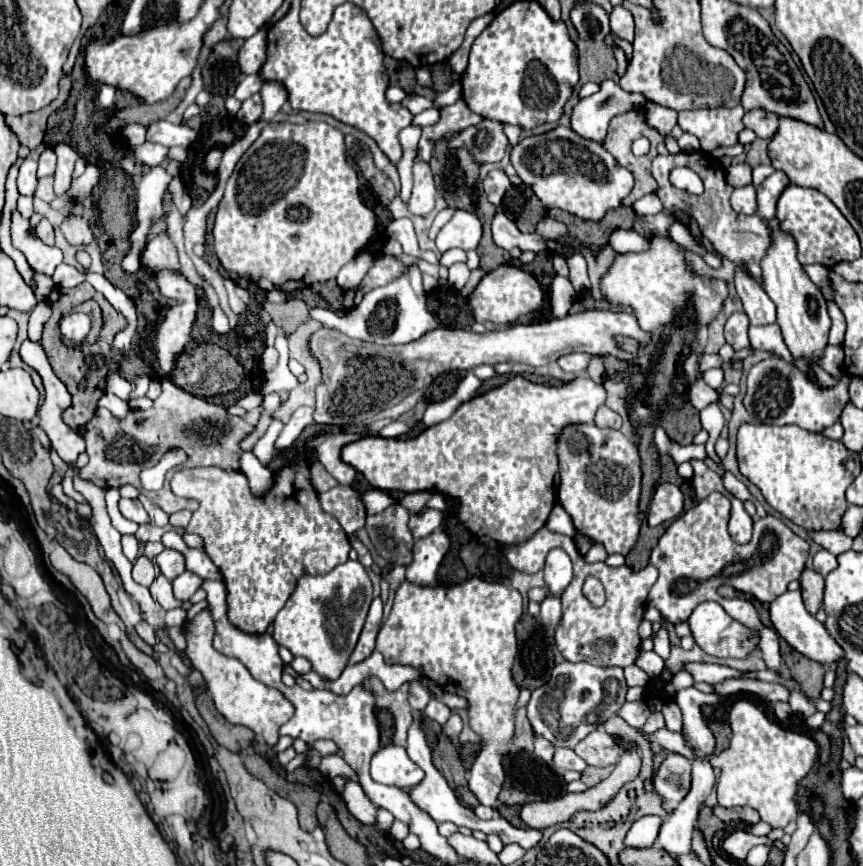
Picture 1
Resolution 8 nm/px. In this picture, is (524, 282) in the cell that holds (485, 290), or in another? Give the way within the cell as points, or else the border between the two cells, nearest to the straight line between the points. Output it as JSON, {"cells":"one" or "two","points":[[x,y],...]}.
{"cells":"one","points":[[504,281]]}

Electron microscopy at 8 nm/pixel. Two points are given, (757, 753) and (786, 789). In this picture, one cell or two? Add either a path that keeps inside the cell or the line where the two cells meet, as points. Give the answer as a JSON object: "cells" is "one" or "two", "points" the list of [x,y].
{"cells":"one","points":[[768,772]]}

